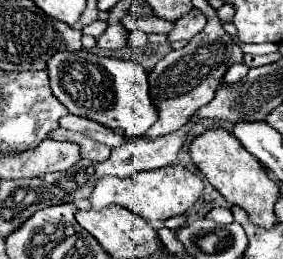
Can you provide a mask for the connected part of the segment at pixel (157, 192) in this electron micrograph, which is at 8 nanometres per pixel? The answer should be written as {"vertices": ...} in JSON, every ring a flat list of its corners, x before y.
{"vertices":[[173,163,163,169,153,169,153,171,141,171,135,173,127,179,121,177,101,177,89,197,93,209,103,209,107,205,121,205,131,209,133,213,141,215,145,221,165,221,175,215,183,215,191,205,197,201,197,197,203,191,203,181,191,173,187,167]]}

